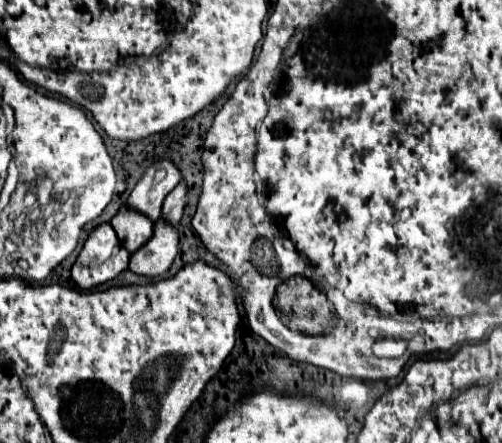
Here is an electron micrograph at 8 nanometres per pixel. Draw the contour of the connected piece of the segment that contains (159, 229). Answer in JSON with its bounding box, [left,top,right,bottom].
[129,217,179,275]

